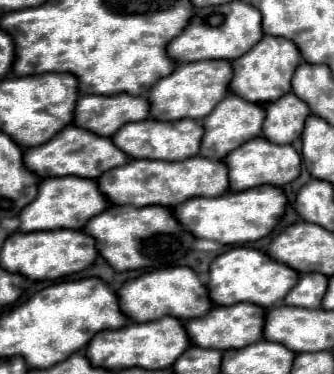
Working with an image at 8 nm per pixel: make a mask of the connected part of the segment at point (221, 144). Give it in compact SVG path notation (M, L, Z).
M229 93L205 119L203 119L205 135L201 141L201 155L207 159L221 161L231 151L239 149L243 143L255 139L261 135L263 129L263 107L251 105L249 101L243 101L241 97L235 97L235 93Z

